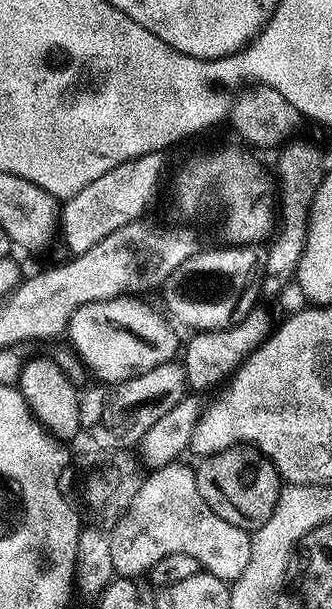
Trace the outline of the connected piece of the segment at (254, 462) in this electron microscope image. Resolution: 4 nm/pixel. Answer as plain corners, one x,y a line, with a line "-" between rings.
229,449
214,456
206,456
198,464
201,465
196,465
195,471
203,502
207,502
207,506
211,506
219,518
231,522
231,526
246,530
261,528
281,501
282,478
276,466
256,449

